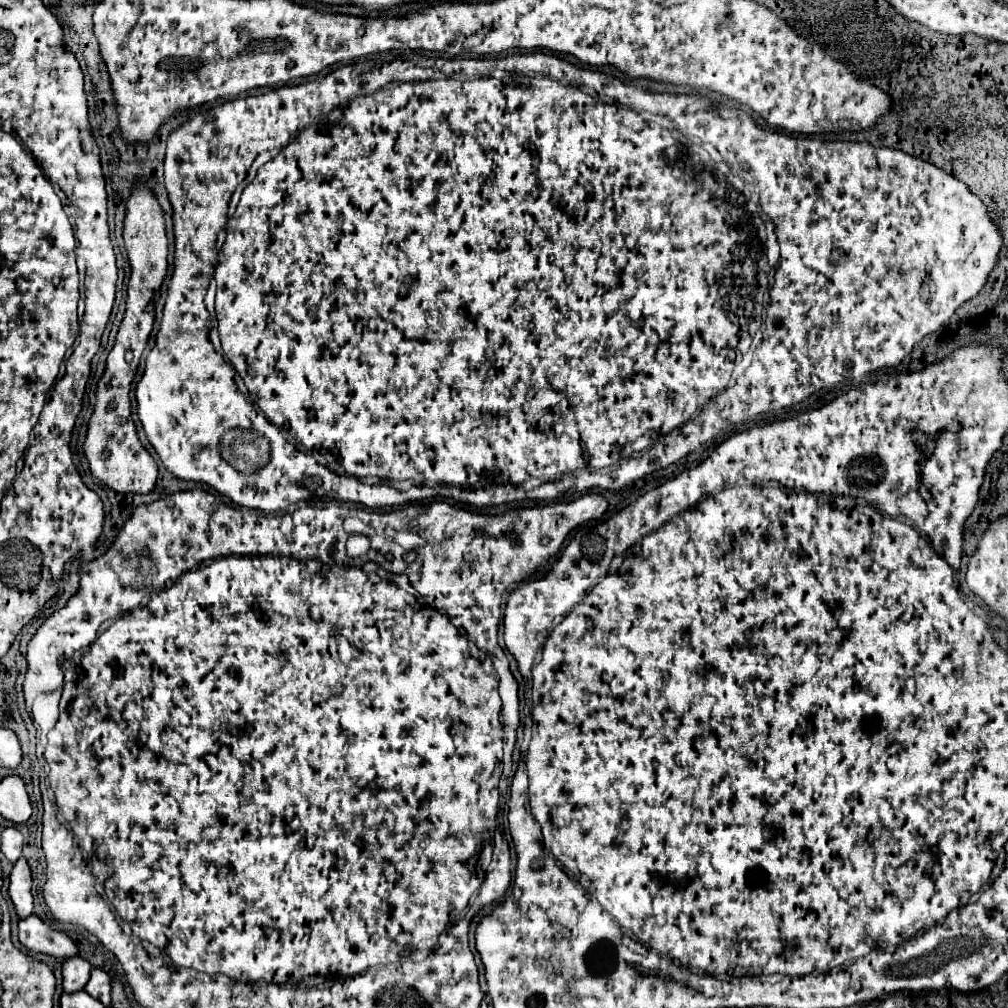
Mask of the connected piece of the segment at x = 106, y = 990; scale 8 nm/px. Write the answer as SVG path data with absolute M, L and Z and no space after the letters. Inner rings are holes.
M93 969L91 979L85 985L85 991L91 997L99 999L105 1007L109 1007L109 1003L111 1003L111 981L109 981L109 975L103 969Z

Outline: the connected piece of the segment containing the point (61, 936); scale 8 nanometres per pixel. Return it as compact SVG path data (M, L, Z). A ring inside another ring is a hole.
M29 915L27 919L19 921L19 941L35 953L63 959L77 955L77 945L65 933L47 927L37 915Z

